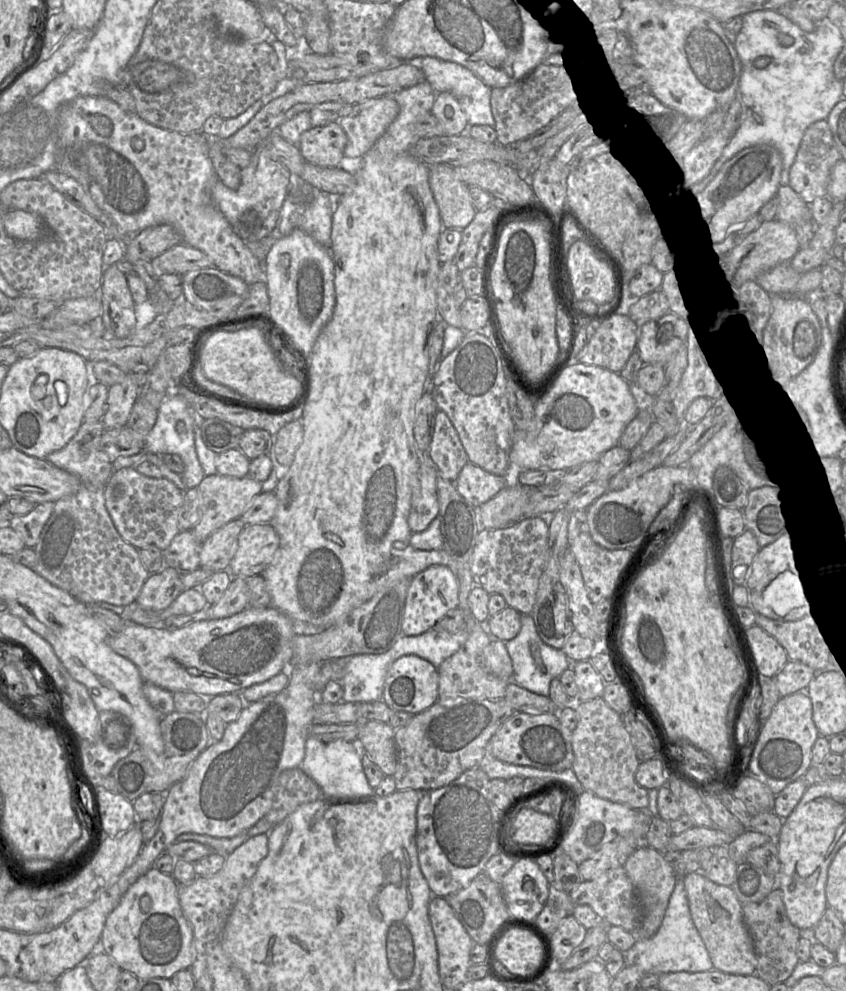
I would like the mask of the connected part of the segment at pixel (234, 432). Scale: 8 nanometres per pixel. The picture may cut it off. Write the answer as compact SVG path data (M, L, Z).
M217 418L206 419L201 425L204 444L215 454L239 447L244 430Z

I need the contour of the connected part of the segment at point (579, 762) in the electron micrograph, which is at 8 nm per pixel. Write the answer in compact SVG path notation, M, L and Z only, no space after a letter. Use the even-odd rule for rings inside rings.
M603 698L573 702L575 702L577 726L572 731L574 761L571 769L583 790L635 810L647 810L648 790L636 782L635 774L640 761L622 716L611 709Z

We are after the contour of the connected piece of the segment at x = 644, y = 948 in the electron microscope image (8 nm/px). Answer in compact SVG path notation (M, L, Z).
M683 878L677 879L657 933L651 938L637 938L624 955L625 966L637 966L646 973L703 972L714 969L707 948L693 922Z

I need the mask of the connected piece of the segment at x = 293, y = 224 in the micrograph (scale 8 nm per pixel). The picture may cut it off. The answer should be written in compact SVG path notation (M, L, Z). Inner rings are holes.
M313 189L311 202L295 202L287 195L272 235L279 239L295 229L302 229L319 244L330 249L332 215L329 193Z

